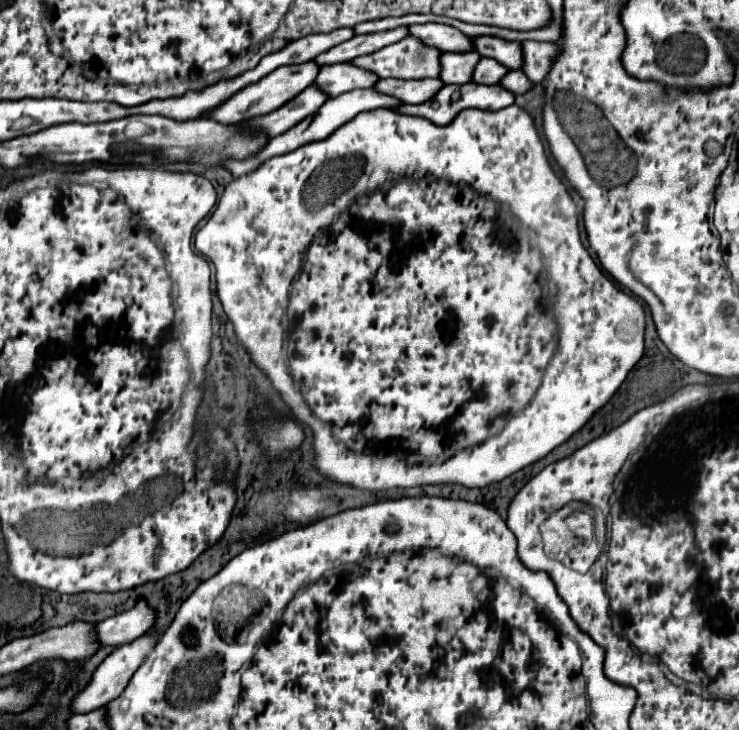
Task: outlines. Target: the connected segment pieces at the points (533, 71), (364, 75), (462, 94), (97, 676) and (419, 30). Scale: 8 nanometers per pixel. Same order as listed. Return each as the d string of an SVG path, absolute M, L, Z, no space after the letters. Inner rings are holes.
M524 41L524 73L534 83L542 83L550 73L554 59L562 53L560 45L556 43L540 43L540 41Z
M334 63L324 65L316 77L316 85L324 89L330 97L354 91L354 89L366 89L374 87L380 77L372 71L360 69L352 63Z
M466 83L466 85L444 85L432 101L426 101L424 105L402 105L398 107L398 111L414 117L424 117L434 125L448 125L462 109L476 107L486 111L498 111L512 103L514 93L510 93L502 85Z
M144 635L132 643L126 643L126 645L120 645L116 647L104 661L102 665L96 669L92 681L88 683L88 687L76 695L76 699L72 701L72 711L74 713L88 713L88 711L94 711L94 709L100 709L104 705L108 705L110 701L114 701L116 697L122 695L122 691L126 689L130 677L134 675L134 671L144 663L144 659L148 657L148 653L156 647L158 643L158 635Z
M440 23L412 25L410 35L416 35L426 45L436 45L442 51L474 51L474 39L450 25Z

